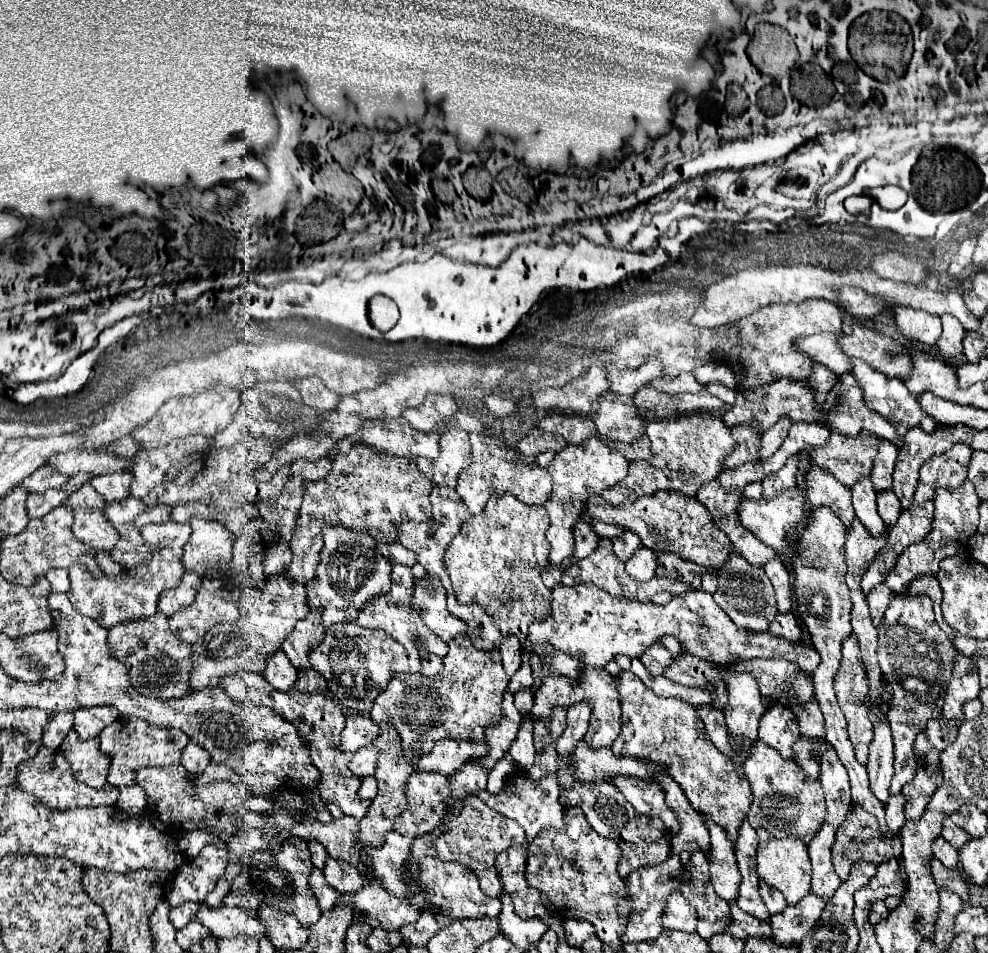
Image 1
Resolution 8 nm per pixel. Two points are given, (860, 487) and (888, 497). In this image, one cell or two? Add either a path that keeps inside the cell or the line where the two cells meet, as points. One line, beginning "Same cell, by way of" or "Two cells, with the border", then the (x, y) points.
Two cells, with the border (876, 493), (877, 512), (879, 513), (881, 520), (883, 520), (884, 525), (888, 529)

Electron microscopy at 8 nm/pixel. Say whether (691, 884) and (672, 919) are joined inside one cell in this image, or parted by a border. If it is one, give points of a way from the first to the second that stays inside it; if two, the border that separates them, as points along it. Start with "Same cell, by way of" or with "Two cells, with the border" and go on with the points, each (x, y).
Two cells, with the border (678, 889), (687, 899), (687, 902), (697, 911), (699, 923), (697, 924), (696, 931)

